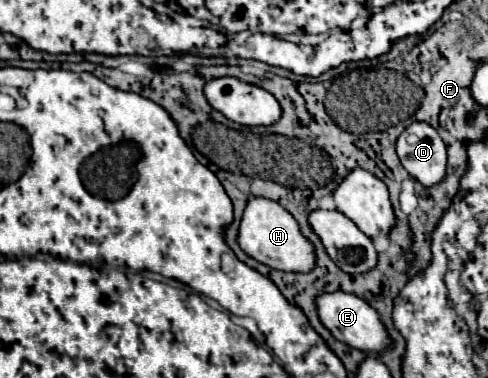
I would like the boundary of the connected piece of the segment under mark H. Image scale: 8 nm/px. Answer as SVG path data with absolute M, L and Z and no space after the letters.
M250 199L244 211L244 219L240 223L240 235L238 235L240 247L254 257L256 261L280 269L280 271L292 271L292 273L308 273L316 267L316 247L310 239L306 239L300 231L298 221L292 213L288 213L280 203L270 199Z

